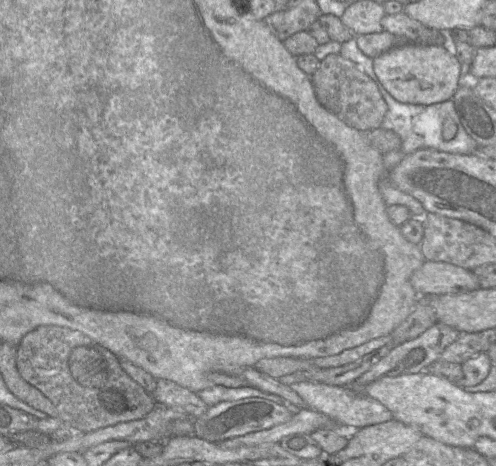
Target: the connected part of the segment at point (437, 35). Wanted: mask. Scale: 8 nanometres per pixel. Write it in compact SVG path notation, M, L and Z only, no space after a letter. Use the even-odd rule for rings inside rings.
M403 12L386 14L381 20L381 25L383 30L400 37L405 37L409 42L448 45L447 32L428 28Z

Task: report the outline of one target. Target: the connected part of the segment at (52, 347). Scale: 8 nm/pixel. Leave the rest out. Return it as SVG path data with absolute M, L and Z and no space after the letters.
M46 325L29 332L18 345L16 366L26 382L52 401L60 419L71 429L83 433L143 419L158 406L152 394L123 370L114 353L77 330Z

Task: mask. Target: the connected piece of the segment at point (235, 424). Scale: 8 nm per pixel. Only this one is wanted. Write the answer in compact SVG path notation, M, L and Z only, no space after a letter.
M248 397L233 401L222 401L215 406L210 406L205 413L195 419L194 435L210 442L221 443L231 438L285 423L291 419L293 414L291 404L287 406L263 397Z

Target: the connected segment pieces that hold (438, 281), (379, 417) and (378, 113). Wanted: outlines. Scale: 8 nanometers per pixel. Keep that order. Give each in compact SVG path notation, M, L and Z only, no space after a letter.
M425 261L411 276L410 282L420 298L471 292L480 288L478 277L471 271L446 262Z
M307 378L293 383L291 387L302 398L307 408L328 415L341 426L352 426L362 429L394 419L393 413L379 400L368 397L350 387L313 382Z
M328 54L310 76L319 103L348 126L359 131L380 128L387 112L387 104L375 82L354 62L338 54Z

